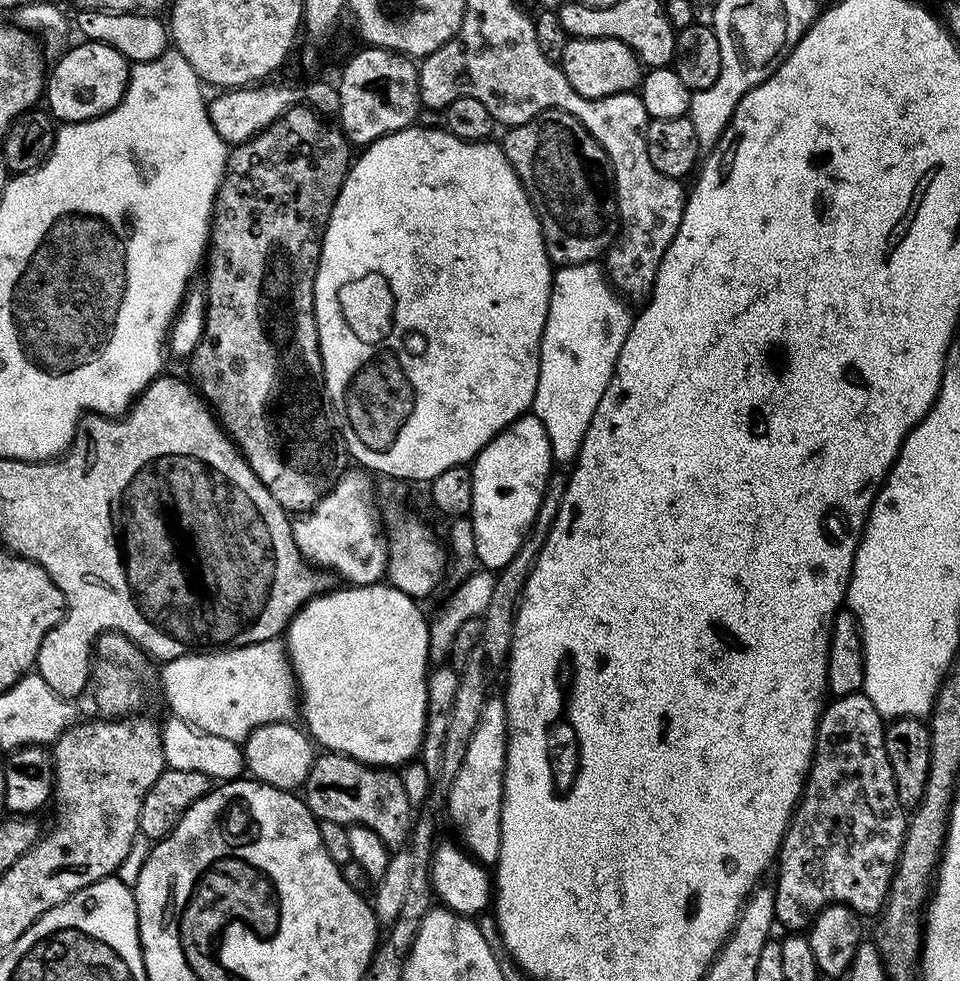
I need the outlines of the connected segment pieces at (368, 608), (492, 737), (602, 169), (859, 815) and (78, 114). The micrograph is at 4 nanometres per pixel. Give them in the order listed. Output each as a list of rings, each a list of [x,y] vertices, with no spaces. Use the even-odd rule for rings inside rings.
[[[381,582],[379,584],[357,584],[355,586],[340,587],[344,588],[338,589],[339,587],[337,587],[335,590],[325,592],[323,596],[315,596],[308,601],[293,616],[286,629],[286,651],[298,685],[298,700],[302,705],[302,716],[304,712],[305,722],[303,721],[303,723],[306,725],[309,737],[321,749],[329,752],[341,752],[343,756],[361,760],[364,764],[392,770],[397,766],[407,765],[415,757],[412,755],[419,750],[420,743],[424,740],[424,727],[428,724],[429,621],[426,616],[424,620],[423,614],[420,613],[420,608],[416,605],[419,603],[402,590],[392,587],[391,583]]]
[[[490,698],[480,712],[478,726],[466,746],[460,768],[446,791],[446,813],[460,831],[463,847],[485,866],[495,865],[500,853],[500,811],[504,793],[504,763],[508,745],[508,723],[504,701]]]
[[[548,108],[524,124],[511,125],[505,132],[504,153],[532,199],[548,259],[556,266],[599,261],[617,243],[621,226],[606,150],[574,114],[557,108]]]
[[[863,691],[855,692],[849,696],[837,696],[820,713],[820,721],[816,727],[816,749],[812,755],[812,771],[808,774],[808,781],[804,784],[804,793],[800,795],[800,803],[797,804],[792,814],[792,821],[784,835],[784,841],[780,844],[778,853],[778,867],[776,872],[776,884],[774,883],[774,914],[776,924],[788,929],[789,933],[800,934],[805,931],[815,920],[816,915],[831,904],[844,904],[847,908],[853,908],[857,914],[864,912],[879,913],[888,899],[888,891],[892,885],[892,875],[896,873],[896,863],[902,850],[904,835],[908,829],[906,809],[898,798],[898,790],[894,786],[894,774],[890,770],[890,758],[886,758],[886,746],[884,745],[884,729],[886,721],[884,717],[874,710],[874,702],[864,695]]]
[[[79,42],[56,65],[51,65],[46,76],[46,105],[51,119],[64,124],[93,120],[118,106],[128,88],[130,62],[114,46],[102,42]]]

